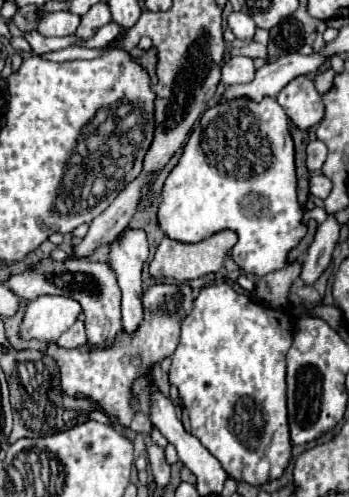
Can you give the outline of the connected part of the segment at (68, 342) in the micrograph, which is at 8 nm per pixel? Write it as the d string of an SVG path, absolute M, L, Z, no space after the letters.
M79 318L59 340L57 340L57 346L61 348L79 348L87 342L87 336L85 336L85 326L83 326L83 318Z

